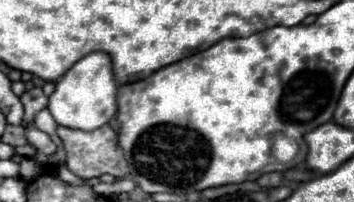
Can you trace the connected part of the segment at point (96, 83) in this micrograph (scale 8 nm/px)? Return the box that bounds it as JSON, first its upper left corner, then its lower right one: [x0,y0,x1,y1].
[48,52,118,130]

